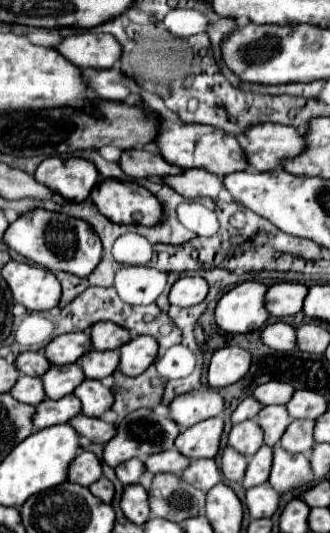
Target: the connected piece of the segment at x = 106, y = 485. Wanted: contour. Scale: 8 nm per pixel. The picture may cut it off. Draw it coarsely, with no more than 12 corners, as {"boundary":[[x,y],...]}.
{"boundary":[[107,478],[91,484],[93,496],[105,504],[113,500],[113,484]]}

